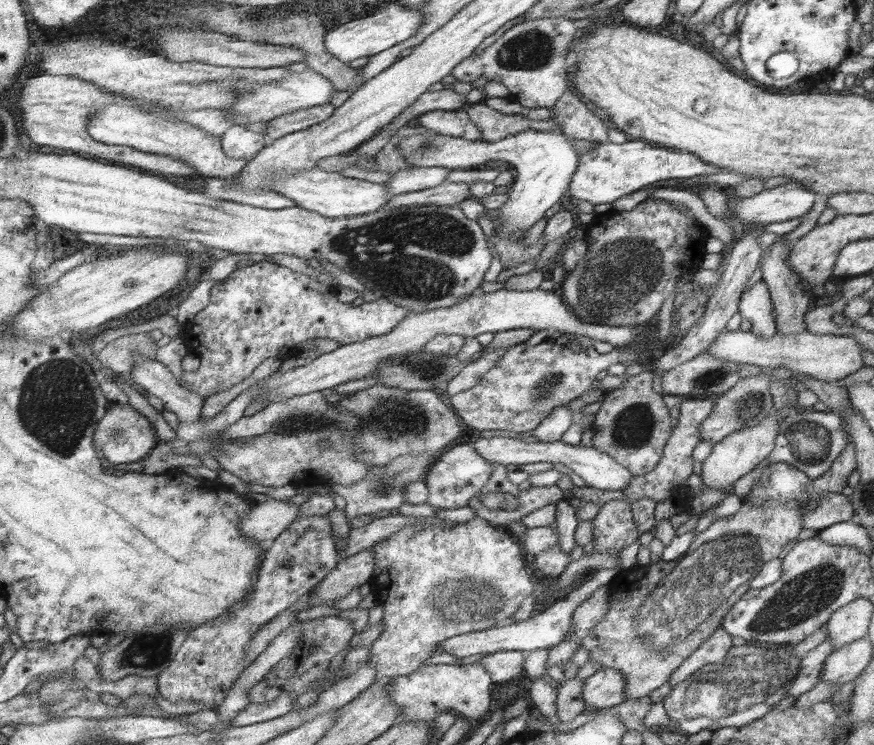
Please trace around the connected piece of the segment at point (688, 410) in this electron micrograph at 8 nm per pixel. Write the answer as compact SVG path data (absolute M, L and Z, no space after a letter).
M714 396L709 398L683 398L680 399L678 410L678 424L673 427L670 438L667 440L665 450L662 453L662 458L658 464L649 472L642 475L636 475L625 486L623 493L626 498L632 502L642 498L650 498L656 502L666 500L670 496L677 497L680 501L684 495L680 495L679 490L684 488L684 481L694 472L694 462L692 462L692 450L694 446L698 446L700 442L699 428L702 421L710 416L712 407L715 406Z

